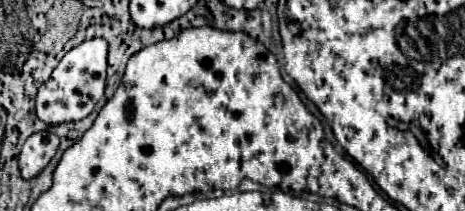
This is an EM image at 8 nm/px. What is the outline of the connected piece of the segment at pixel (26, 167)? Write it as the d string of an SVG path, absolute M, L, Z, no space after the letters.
M42 130L32 134L20 152L20 172L24 180L34 180L44 168L46 164L52 160L52 156L58 150L58 136L50 130Z

